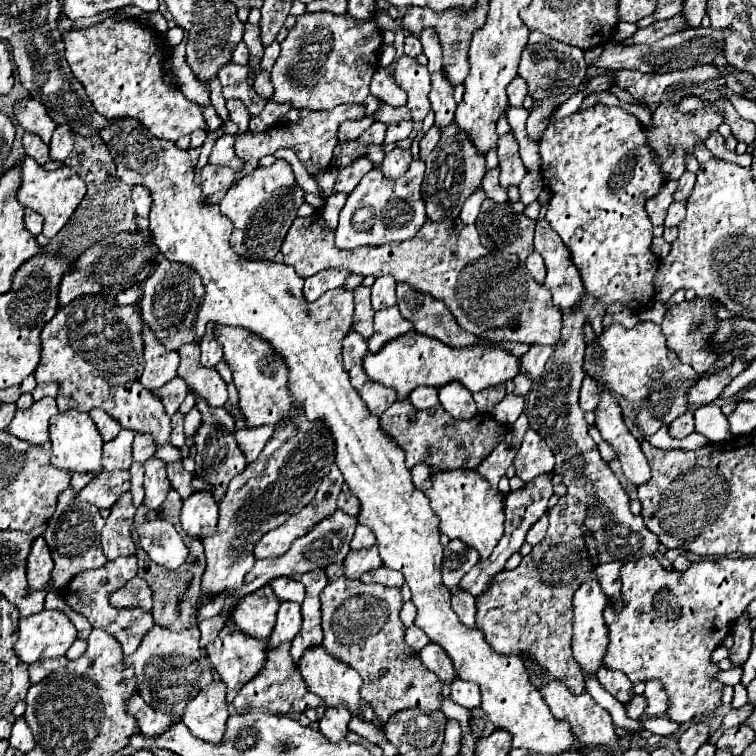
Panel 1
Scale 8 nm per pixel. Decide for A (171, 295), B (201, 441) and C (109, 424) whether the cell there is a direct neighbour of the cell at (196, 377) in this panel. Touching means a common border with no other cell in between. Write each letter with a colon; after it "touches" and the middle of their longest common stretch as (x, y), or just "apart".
A: touches (185, 343)
B: apart
C: apart

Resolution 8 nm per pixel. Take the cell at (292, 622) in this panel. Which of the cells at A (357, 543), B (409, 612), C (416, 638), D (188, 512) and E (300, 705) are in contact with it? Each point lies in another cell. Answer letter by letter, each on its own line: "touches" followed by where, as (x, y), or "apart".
A: apart
B: apart
C: apart
D: apart
E: touches (280, 645)

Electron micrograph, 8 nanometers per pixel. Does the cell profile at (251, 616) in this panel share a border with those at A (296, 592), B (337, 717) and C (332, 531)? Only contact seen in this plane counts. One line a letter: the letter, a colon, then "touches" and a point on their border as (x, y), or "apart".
A: touches (274, 592)
B: apart
C: touches (254, 591)

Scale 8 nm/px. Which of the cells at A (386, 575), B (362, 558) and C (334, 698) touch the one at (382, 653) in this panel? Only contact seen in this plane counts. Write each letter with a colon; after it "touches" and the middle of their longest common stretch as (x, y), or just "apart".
A: touches (379, 583)
B: touches (350, 578)
C: touches (348, 666)

